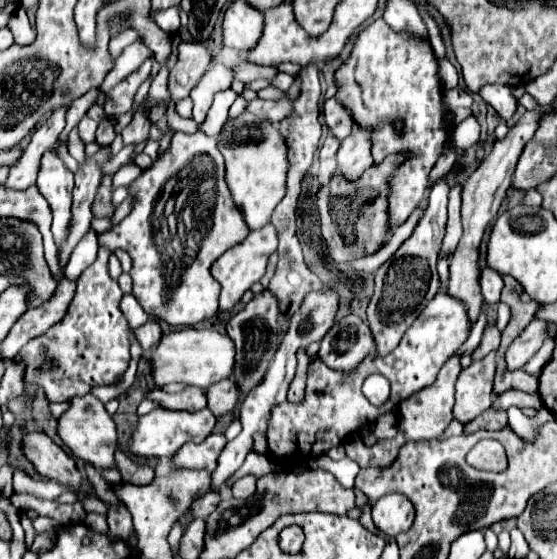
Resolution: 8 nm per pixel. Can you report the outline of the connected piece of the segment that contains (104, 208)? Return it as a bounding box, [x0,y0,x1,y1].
[93,175,115,219]

